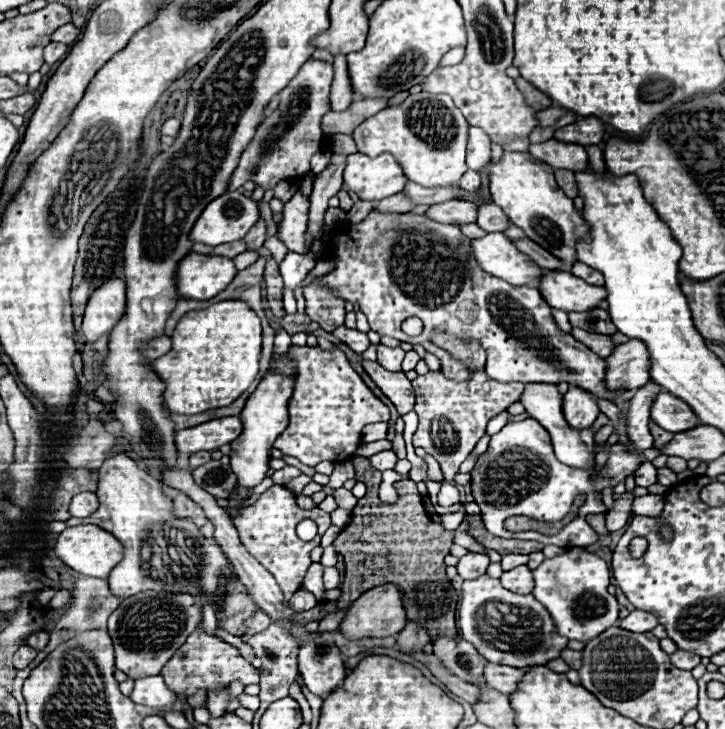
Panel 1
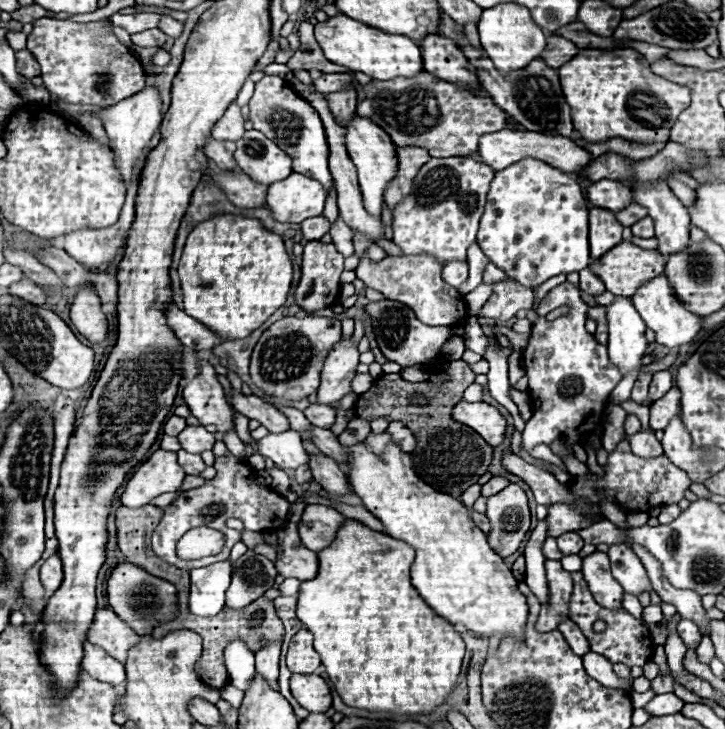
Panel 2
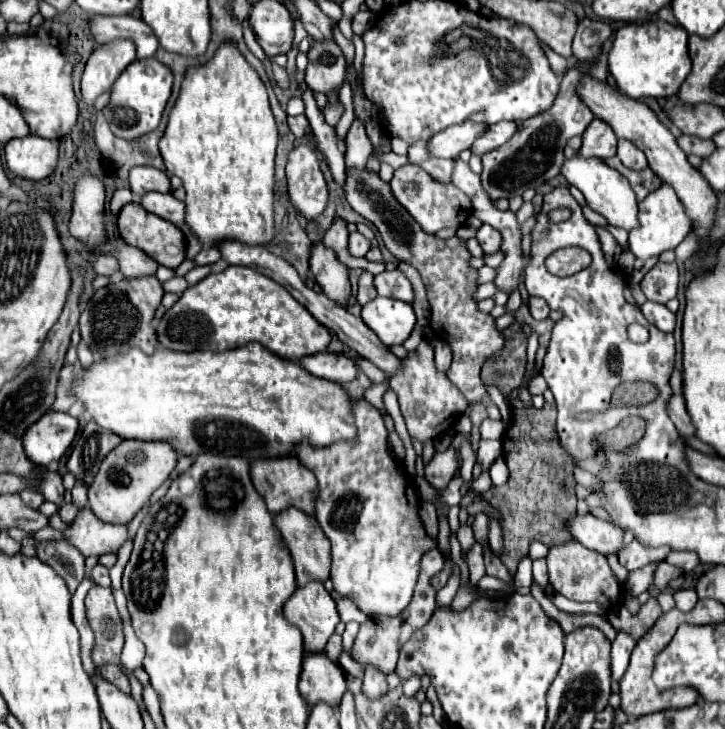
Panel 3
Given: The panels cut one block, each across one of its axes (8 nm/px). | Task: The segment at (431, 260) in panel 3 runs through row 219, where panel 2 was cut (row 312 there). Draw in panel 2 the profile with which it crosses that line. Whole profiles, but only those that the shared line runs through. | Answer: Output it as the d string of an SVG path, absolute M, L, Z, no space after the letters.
M394 300L368 302L364 306L364 310L372 320L372 330L376 334L378 348L382 350L382 354L388 360L398 362L402 368L404 366L424 366L424 364L428 364L432 360L442 360L442 354L438 354L438 352L448 342L448 338L452 336L450 328L422 324L416 318L416 314L410 308L406 308L406 304L398 304Z

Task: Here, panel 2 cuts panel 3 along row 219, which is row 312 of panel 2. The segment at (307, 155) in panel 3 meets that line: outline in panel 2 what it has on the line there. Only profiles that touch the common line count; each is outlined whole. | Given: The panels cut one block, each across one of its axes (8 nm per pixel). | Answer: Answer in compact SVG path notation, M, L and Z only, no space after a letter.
M308 242L304 246L304 254L302 254L302 276L300 282L296 286L294 298L296 304L306 310L308 314L314 314L318 310L328 308L330 304L334 304L340 296L340 274L342 274L342 264L344 258L336 252L334 244L322 244L322 242Z

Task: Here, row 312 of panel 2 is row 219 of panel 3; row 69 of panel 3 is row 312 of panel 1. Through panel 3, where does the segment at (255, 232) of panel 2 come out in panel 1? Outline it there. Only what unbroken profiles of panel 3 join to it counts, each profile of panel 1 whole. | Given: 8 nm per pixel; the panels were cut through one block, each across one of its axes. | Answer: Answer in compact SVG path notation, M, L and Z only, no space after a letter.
M224 300L212 304L206 310L188 312L186 316L182 316L172 334L172 350L150 362L152 372L166 384L166 390L162 394L166 410L172 414L192 416L212 408L230 406L256 378L260 346L262 346L260 318L250 310L248 304L242 304L240 300Z

